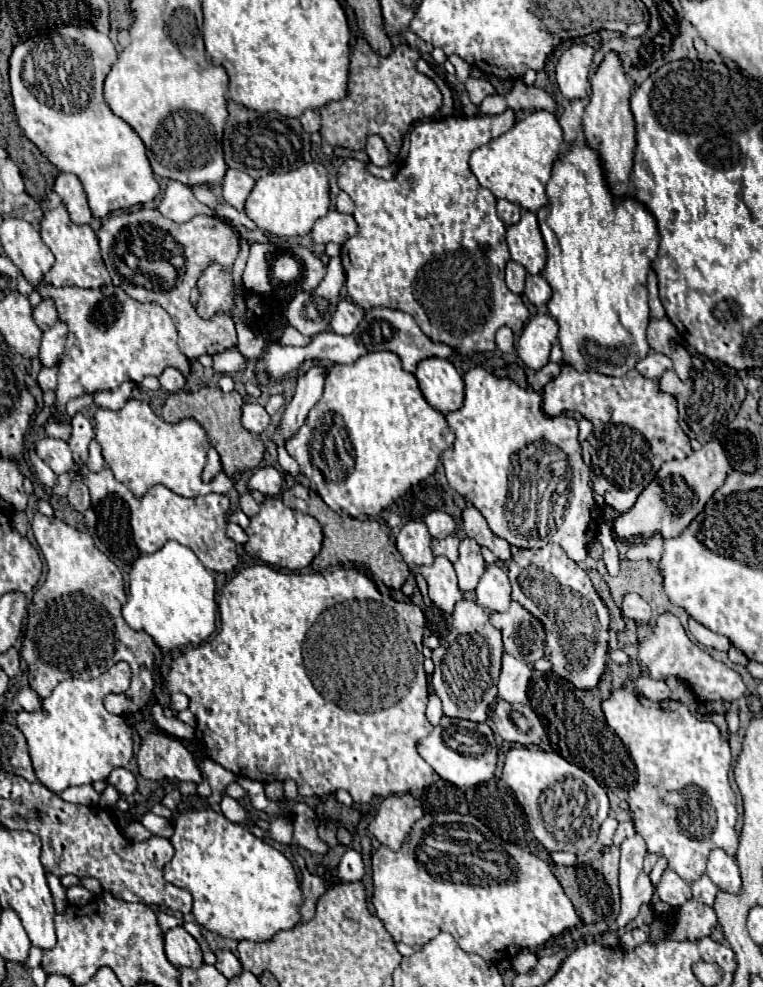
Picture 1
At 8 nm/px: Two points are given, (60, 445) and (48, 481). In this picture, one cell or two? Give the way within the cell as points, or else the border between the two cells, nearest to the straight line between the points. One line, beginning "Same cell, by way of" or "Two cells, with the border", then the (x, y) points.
Two cells, with the border (35, 449), (36, 454), (58, 475)

